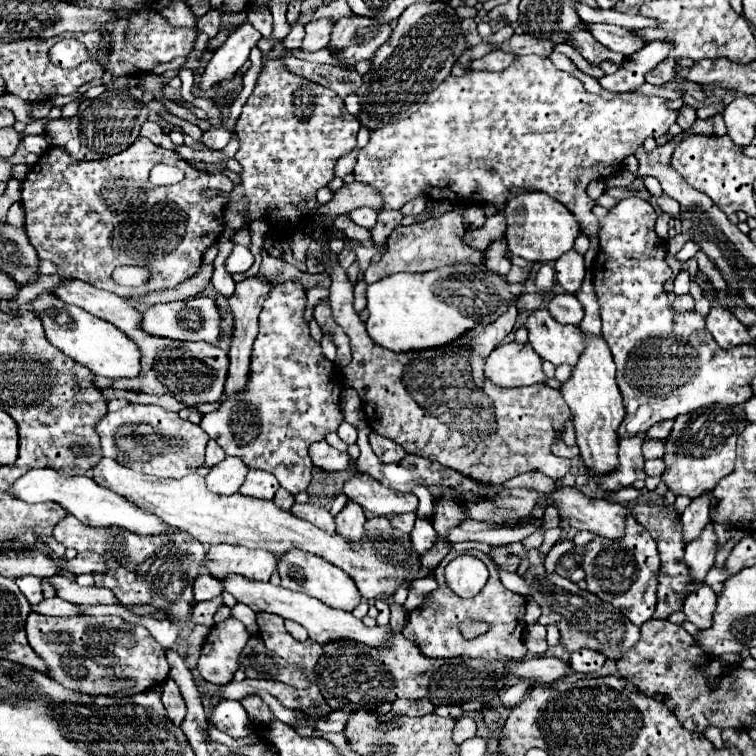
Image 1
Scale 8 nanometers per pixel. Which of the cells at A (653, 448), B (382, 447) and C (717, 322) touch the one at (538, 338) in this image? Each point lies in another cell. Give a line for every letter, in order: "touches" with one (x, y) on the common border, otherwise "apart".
A: apart
B: apart
C: apart

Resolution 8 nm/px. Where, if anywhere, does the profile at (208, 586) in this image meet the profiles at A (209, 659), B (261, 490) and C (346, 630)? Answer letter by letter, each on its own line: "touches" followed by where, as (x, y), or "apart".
A: apart
B: apart
C: touches (221, 584)

